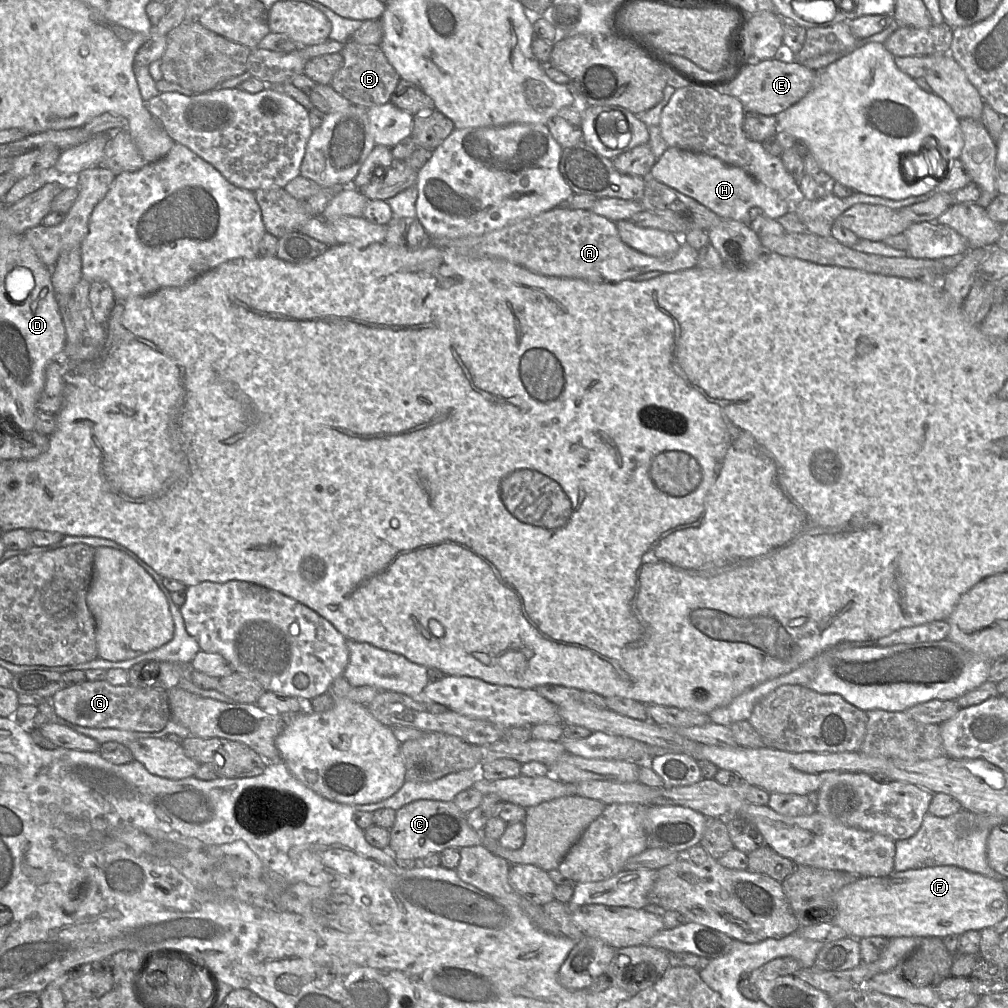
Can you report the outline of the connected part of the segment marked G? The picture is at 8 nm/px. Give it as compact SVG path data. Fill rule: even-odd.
M85 680L66 686L53 695L51 702L58 717L89 728L159 732L171 718L168 691L137 688L129 684L114 686L106 680Z

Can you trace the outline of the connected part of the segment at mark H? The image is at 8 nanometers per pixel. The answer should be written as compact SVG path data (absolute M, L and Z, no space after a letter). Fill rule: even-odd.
M668 147L653 165L650 176L693 198L721 219L749 224L758 213L777 220L792 209L792 206L775 191L756 180L745 170L702 153Z

